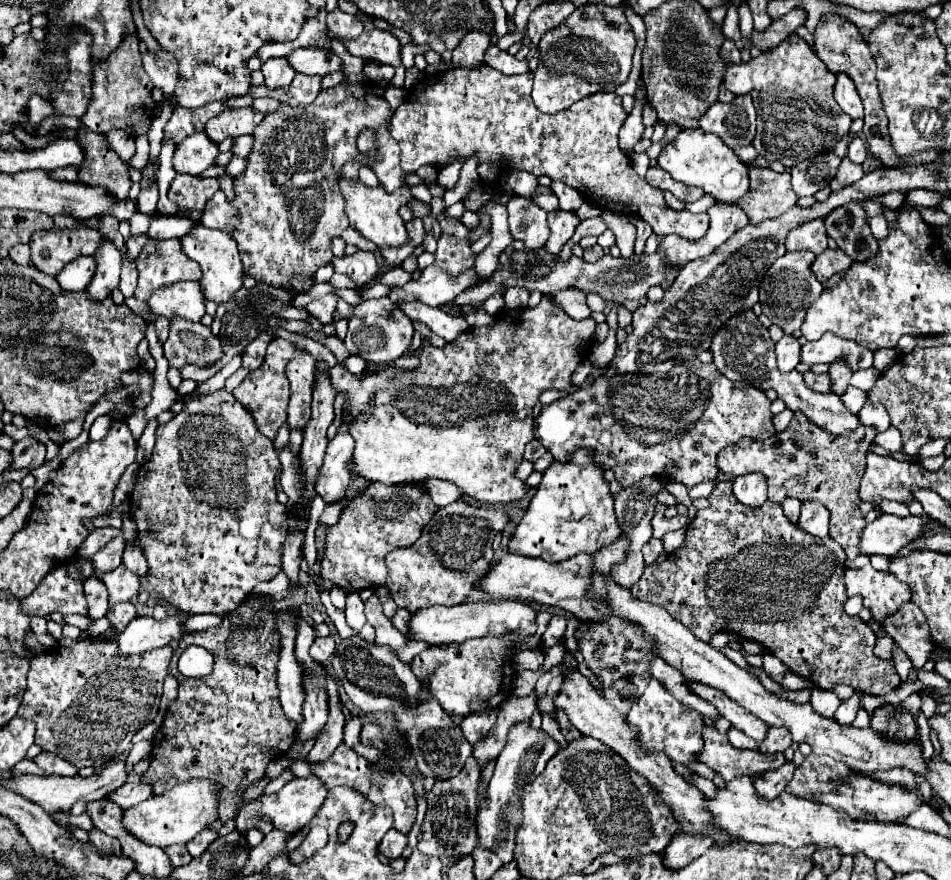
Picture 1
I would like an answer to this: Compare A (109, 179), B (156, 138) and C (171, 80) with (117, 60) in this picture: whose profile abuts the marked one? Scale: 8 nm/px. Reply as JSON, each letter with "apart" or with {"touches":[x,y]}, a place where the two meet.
{"A":{"touches":[92,130]},"B":{"touches":[154,118]},"C":{"touches":[146,71]}}

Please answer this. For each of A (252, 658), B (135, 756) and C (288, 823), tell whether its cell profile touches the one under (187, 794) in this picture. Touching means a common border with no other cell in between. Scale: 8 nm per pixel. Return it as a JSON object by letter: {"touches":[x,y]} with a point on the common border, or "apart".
{"A":{"touches":[198,777]},"B":"apart","C":"apart"}

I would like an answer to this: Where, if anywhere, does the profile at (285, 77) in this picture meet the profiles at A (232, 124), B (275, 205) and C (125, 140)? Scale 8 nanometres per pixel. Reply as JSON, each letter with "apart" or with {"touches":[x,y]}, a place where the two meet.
{"A":"apart","B":"apart","C":"apart"}

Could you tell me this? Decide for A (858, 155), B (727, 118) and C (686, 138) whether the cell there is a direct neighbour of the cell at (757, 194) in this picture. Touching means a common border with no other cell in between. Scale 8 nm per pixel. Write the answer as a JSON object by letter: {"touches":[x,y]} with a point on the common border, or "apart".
{"A":"apart","B":"apart","C":{"touches":[749,186]}}

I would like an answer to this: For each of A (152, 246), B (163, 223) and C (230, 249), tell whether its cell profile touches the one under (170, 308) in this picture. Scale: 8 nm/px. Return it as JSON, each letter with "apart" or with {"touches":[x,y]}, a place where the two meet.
{"A":{"touches":[171,284]},"B":"apart","C":{"touches":[202,289]}}

